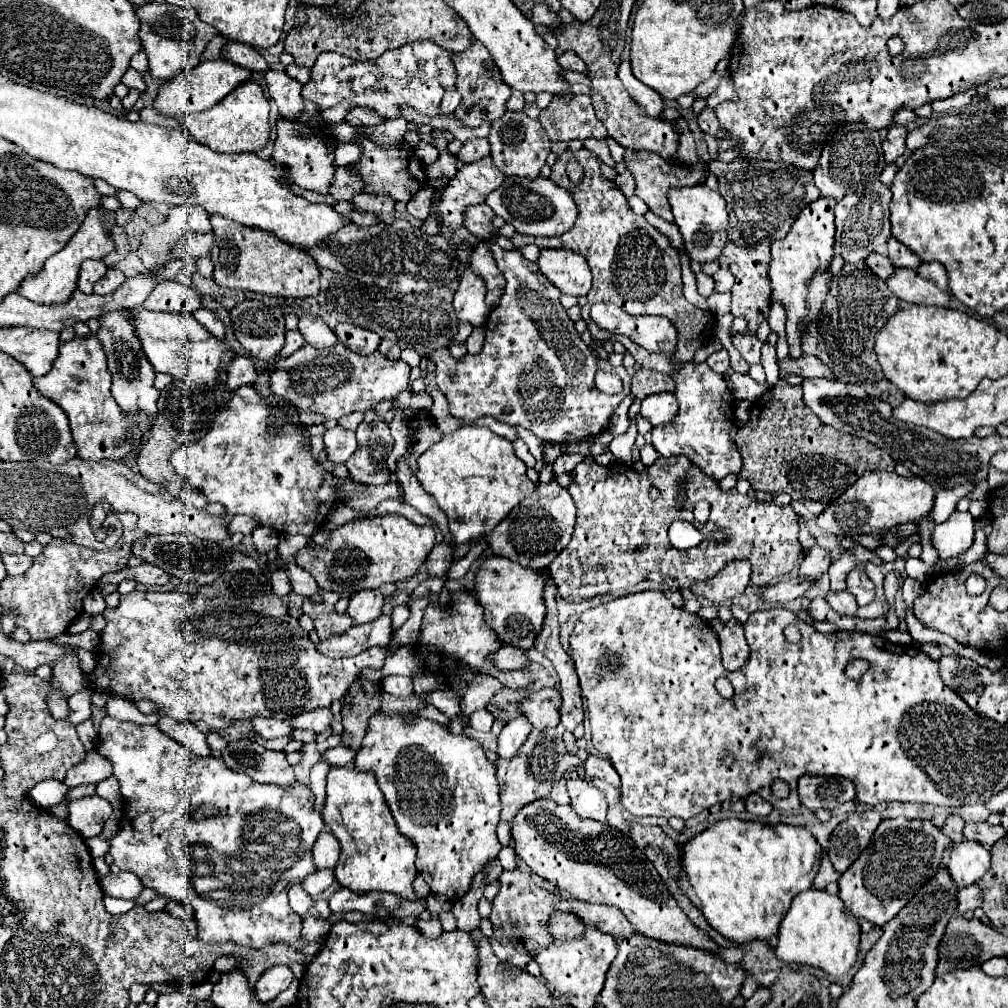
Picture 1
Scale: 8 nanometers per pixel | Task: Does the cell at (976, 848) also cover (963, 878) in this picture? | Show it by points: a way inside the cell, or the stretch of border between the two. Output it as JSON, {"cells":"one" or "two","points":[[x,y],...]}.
{"cells":"one","points":[[963,868]]}

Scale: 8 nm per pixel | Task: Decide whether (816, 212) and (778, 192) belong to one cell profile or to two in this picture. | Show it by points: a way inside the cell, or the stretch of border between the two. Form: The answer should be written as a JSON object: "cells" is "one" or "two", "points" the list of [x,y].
{"cells":"two","points":[[781,239],[788,235],[792,224],[794,224],[800,212],[804,209],[804,206],[808,206],[808,204],[815,202],[821,197]]}

